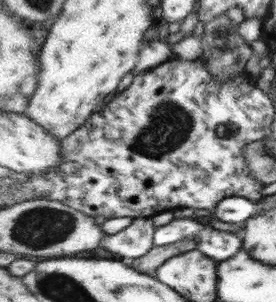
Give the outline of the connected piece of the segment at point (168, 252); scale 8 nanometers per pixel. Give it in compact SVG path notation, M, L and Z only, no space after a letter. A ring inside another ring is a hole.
M194 237L184 239L177 243L170 243L164 246L154 246L153 249L142 258L132 260L128 264L146 274L154 275L155 272L166 262L173 257L183 255L189 251L197 250L198 243Z

